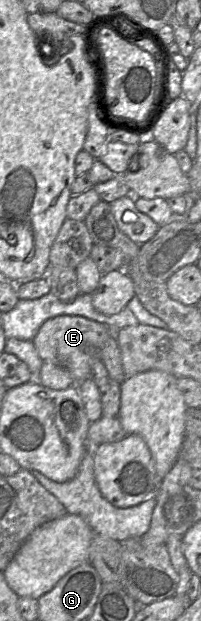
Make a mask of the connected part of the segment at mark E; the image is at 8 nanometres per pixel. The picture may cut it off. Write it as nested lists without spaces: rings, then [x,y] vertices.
[[[60,315],[46,320],[32,342],[43,361],[59,365],[69,371],[75,384],[89,378],[91,366],[101,360],[101,351],[108,338],[115,336],[117,329],[82,316]]]

